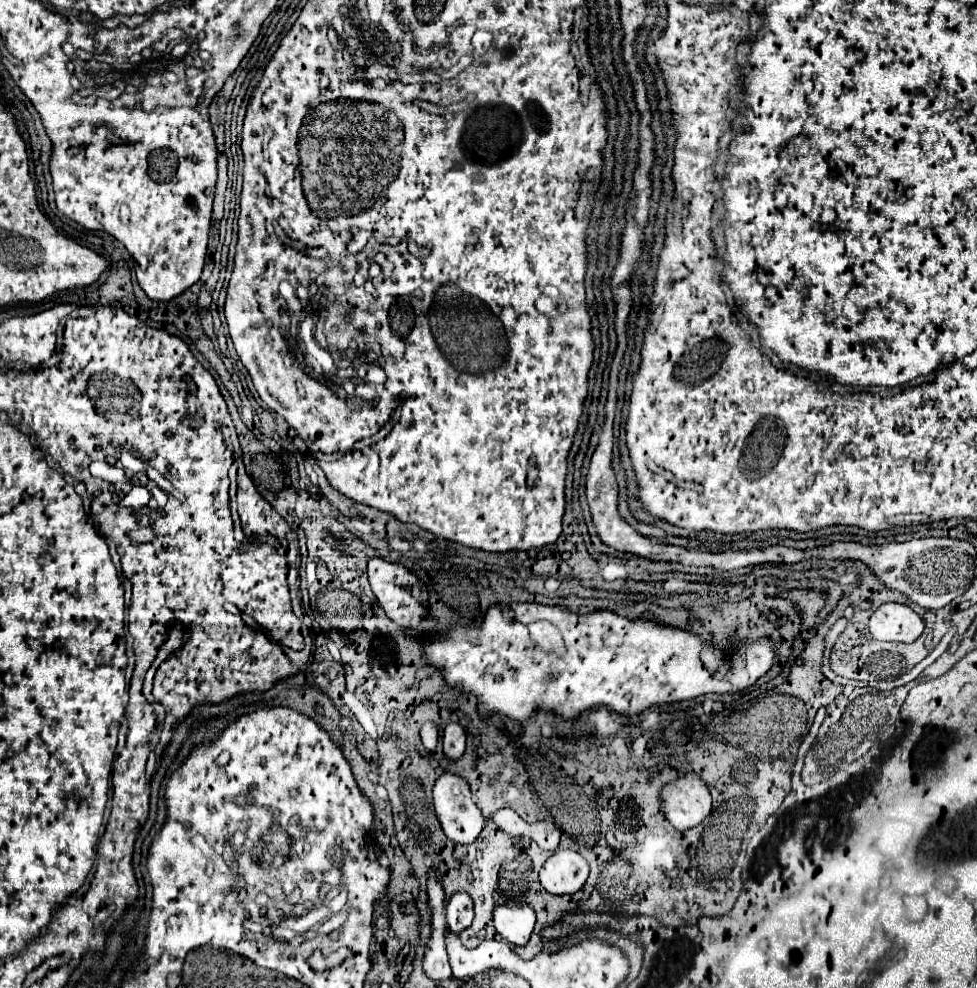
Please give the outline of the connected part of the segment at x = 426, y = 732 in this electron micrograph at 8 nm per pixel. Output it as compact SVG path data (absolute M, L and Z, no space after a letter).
M425 723L423 729L421 729L421 739L423 739L423 745L427 749L435 749L437 745L437 729L433 723Z

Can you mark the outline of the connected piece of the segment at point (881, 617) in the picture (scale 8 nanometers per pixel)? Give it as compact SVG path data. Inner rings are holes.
M887 603L869 619L869 631L877 641L913 643L925 629L925 621L907 603Z

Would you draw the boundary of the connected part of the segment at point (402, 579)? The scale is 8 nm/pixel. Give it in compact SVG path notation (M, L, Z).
M381 557L369 560L367 565L367 576L371 589L379 601L379 605L385 609L385 613L401 627L401 629L411 629L417 625L417 621L427 613L427 601L423 595L423 585L421 581L411 575L403 565L399 563L389 563Z

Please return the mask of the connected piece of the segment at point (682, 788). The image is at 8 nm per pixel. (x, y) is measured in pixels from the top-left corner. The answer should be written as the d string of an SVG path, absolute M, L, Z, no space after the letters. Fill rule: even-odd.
M685 775L661 791L663 813L679 831L697 827L711 813L711 795L697 775Z

